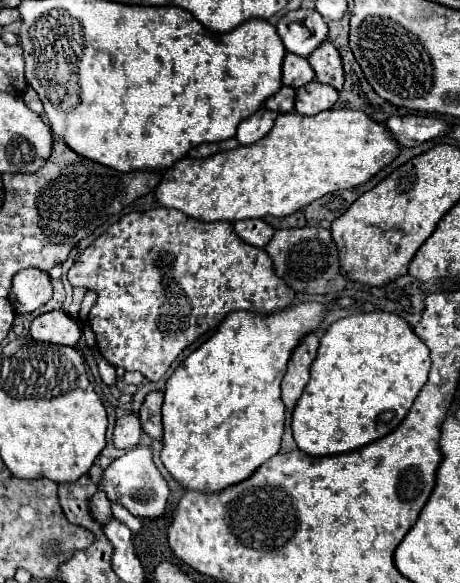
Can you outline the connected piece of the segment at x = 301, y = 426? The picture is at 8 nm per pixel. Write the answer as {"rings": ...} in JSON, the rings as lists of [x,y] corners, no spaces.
{"rings":[[[370,311],[338,319],[320,339],[310,381],[292,413],[298,447],[312,457],[324,457],[354,451],[388,435],[406,417],[428,371],[428,347],[396,313]]]}

